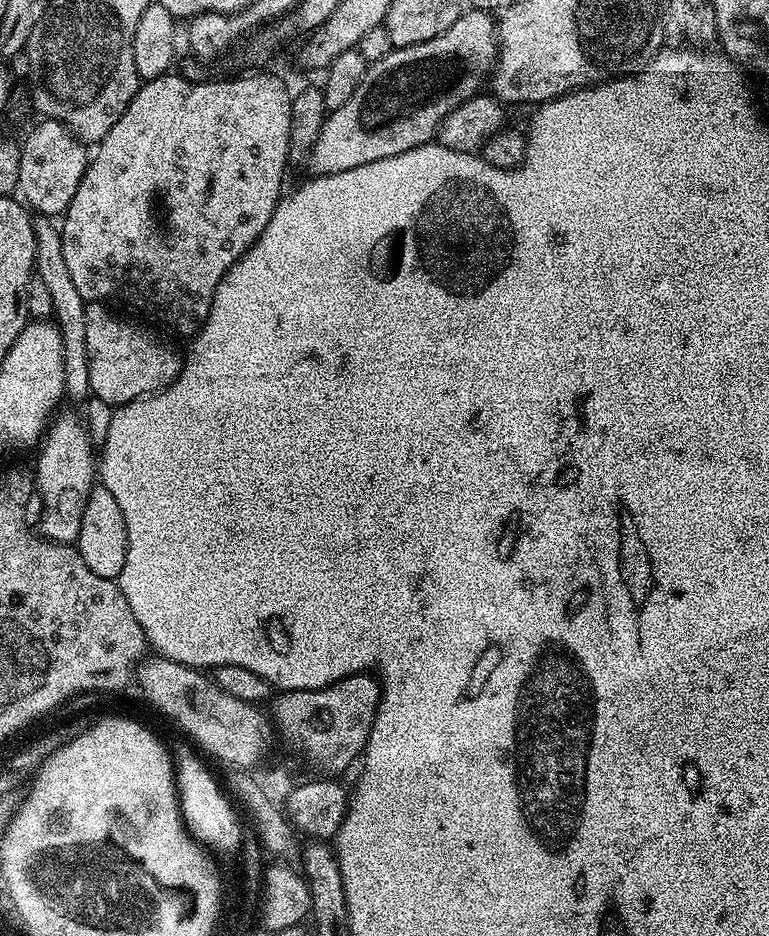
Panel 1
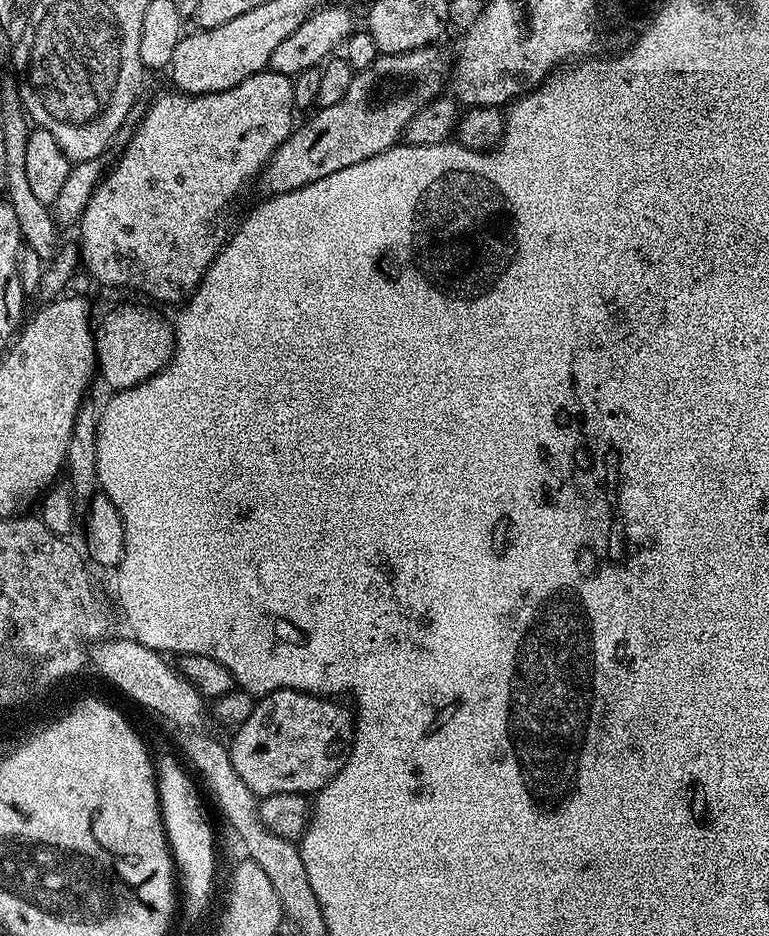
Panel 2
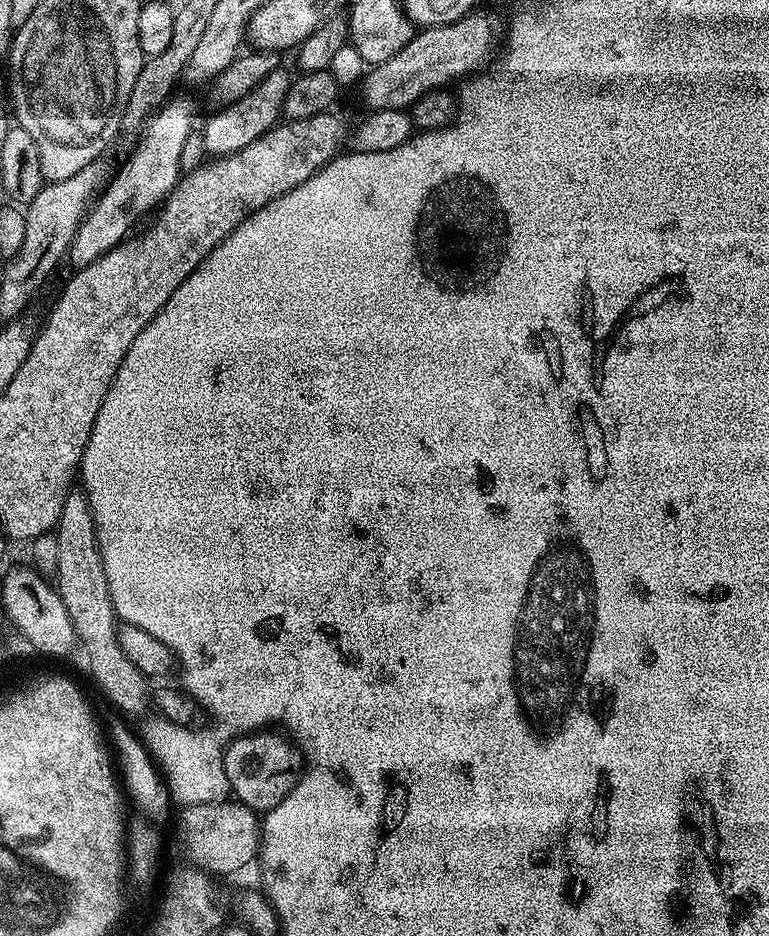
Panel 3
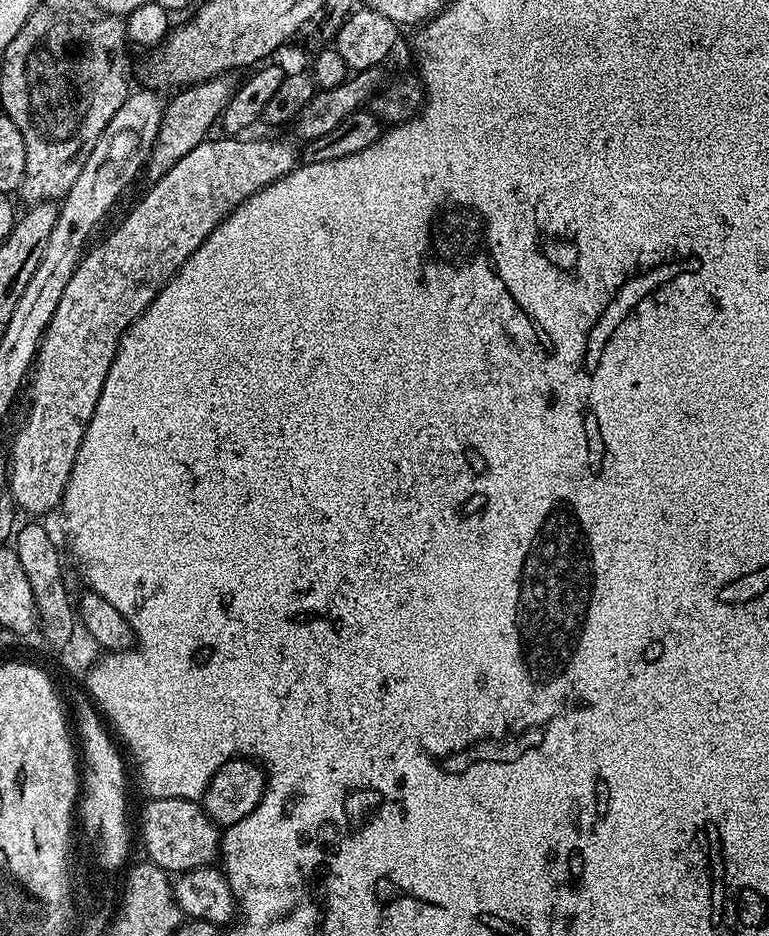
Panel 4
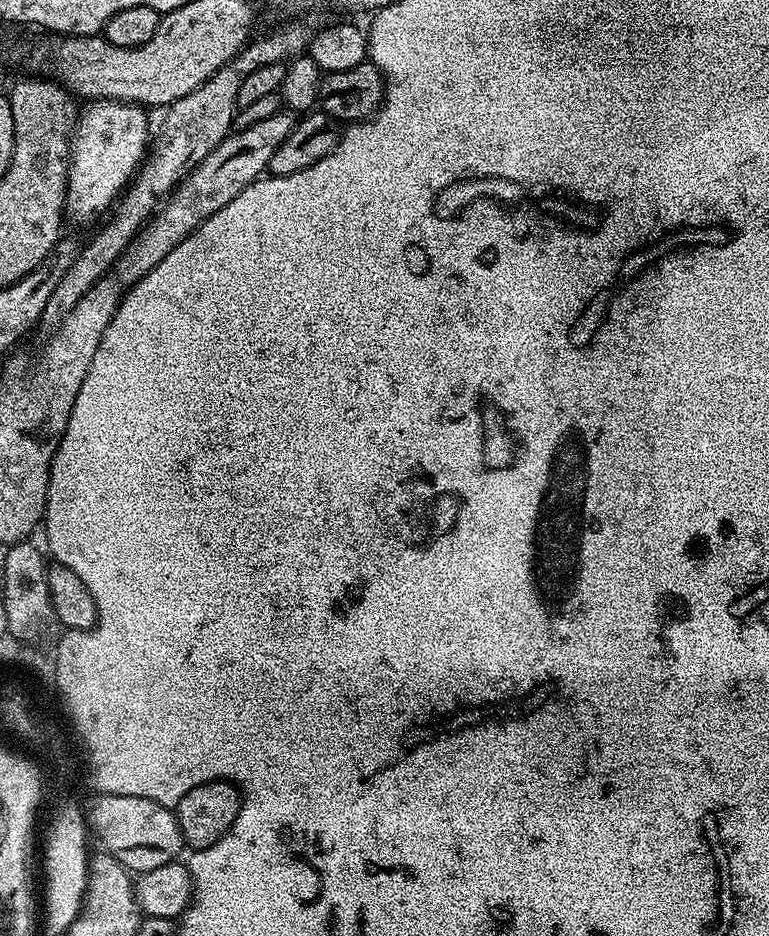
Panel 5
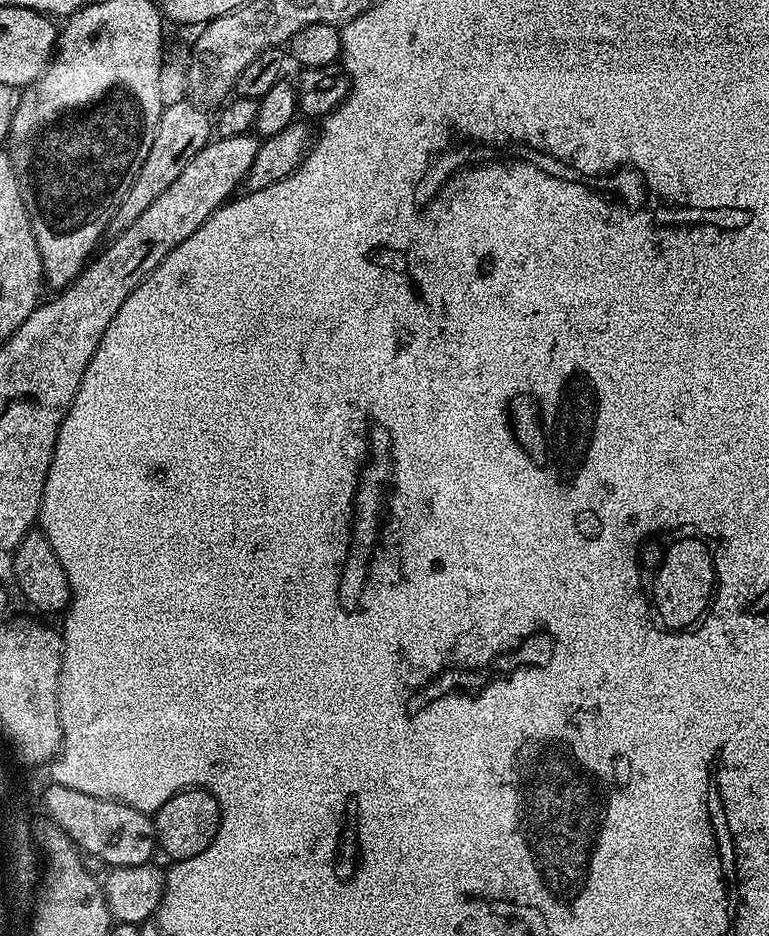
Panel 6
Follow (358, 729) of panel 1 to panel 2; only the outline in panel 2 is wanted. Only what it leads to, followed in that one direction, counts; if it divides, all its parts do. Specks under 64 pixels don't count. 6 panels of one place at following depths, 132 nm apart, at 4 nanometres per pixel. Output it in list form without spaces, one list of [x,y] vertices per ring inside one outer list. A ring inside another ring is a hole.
[[[283,688],[259,697],[250,718],[239,724],[231,734],[232,745],[227,745],[226,753],[238,776],[257,798],[295,792],[315,794],[325,788],[348,761],[352,752],[354,712],[344,702]]]

